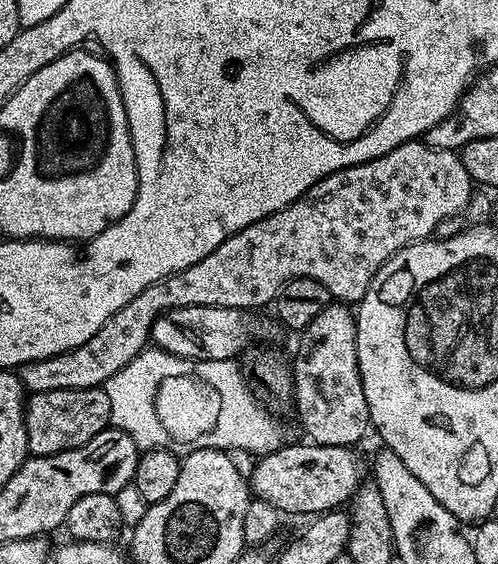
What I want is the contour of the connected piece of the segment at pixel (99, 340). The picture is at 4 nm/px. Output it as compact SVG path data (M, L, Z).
M420 138L407 140L402 146L367 160L364 164L338 170L322 178L322 182L310 186L310 190L306 190L306 194L302 194L302 198L290 206L226 238L226 242L222 242L218 250L206 254L202 262L194 262L194 266L186 266L186 270L146 286L138 298L130 298L130 302L126 302L118 314L111 316L106 326L98 330L98 334L86 338L82 346L74 346L74 350L66 350L54 358L42 358L38 362L20 365L18 375L24 384L24 391L31 394L46 390L82 390L104 386L114 374L130 366L130 362L134 362L134 358L138 358L138 354L149 347L154 322L175 308L214 306L260 310L263 304L271 305L275 301L286 282L307 276L314 278L314 282L322 282L333 301L355 305L364 297L374 274L378 274L387 260L401 252L407 244L429 239L435 233L432 231L443 220L456 215L459 217L465 211L473 191L472 179L470 174L466 174L466 166L462 166L459 151L431 148Z

